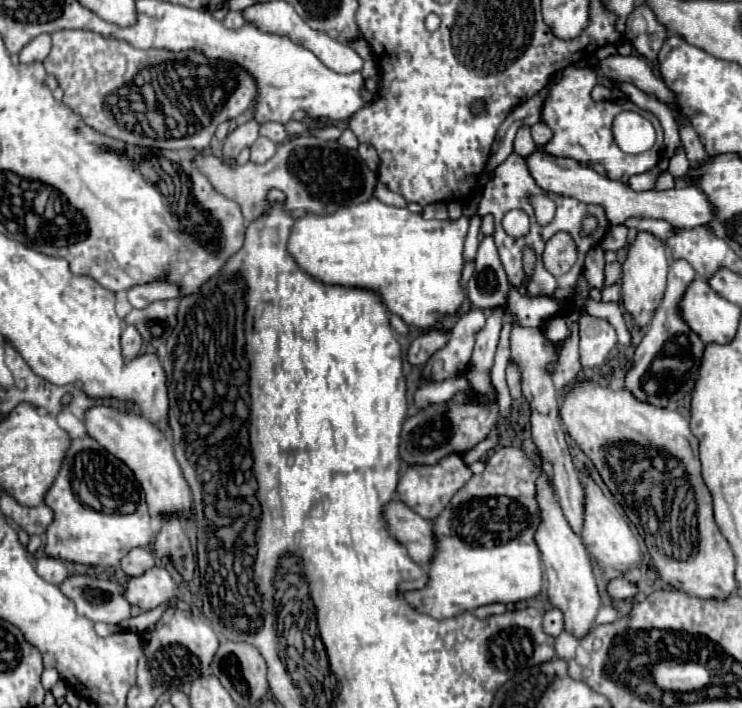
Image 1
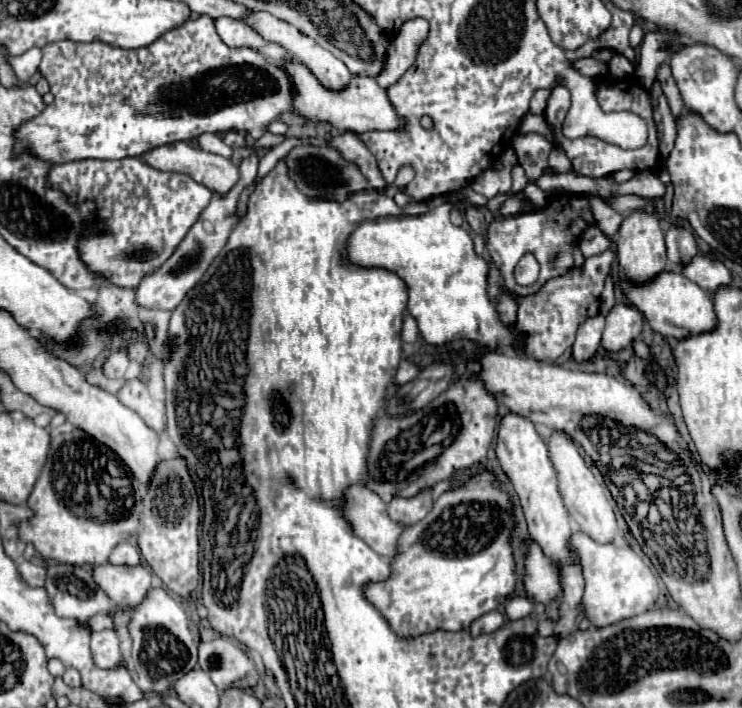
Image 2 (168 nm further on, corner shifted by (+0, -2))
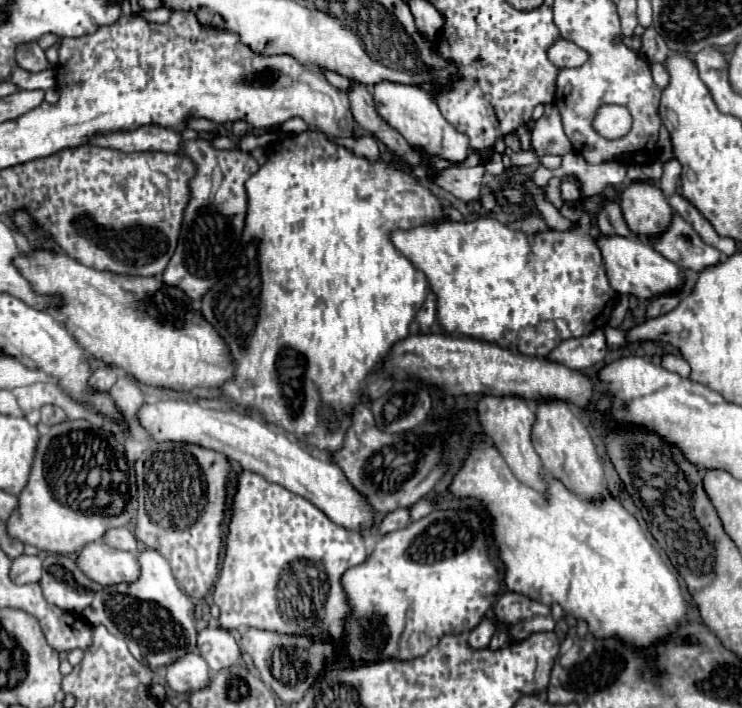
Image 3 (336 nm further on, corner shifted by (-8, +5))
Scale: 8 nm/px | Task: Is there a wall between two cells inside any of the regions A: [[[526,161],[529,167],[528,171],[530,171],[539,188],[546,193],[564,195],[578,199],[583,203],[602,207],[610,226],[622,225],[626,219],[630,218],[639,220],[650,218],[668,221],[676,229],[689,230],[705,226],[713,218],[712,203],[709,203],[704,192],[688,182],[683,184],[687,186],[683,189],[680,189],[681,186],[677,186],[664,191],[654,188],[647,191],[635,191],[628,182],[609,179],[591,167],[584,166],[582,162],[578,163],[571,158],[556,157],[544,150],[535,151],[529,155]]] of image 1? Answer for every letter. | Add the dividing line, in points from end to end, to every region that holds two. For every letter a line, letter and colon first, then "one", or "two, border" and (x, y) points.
A: one

